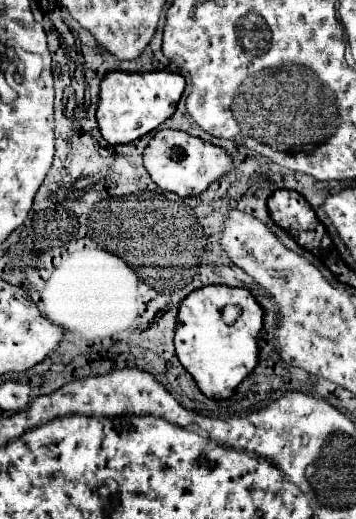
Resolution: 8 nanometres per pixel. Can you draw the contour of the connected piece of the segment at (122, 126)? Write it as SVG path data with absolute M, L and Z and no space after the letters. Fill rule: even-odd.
M109 71L99 85L97 123L103 139L111 145L131 143L145 133L157 129L165 119L175 113L177 101L185 89L185 79L179 73L149 71L149 73L127 73Z

